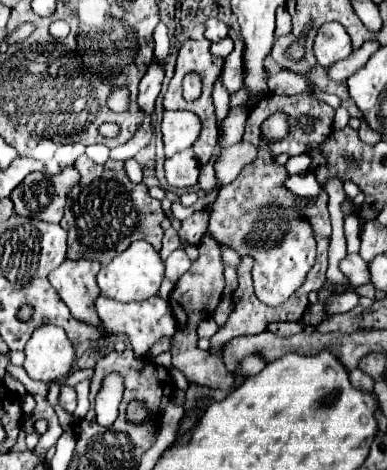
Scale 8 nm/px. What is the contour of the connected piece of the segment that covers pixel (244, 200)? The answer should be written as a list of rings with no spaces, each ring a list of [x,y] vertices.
[[[285,112],[271,114],[261,124],[263,142],[257,158],[247,164],[241,174],[227,186],[221,186],[211,212],[211,236],[219,244],[237,250],[239,258],[253,258],[253,284],[255,294],[269,306],[285,302],[305,280],[305,274],[315,262],[315,236],[307,222],[303,208],[305,198],[295,196],[285,188],[289,172],[275,162],[273,144],[289,136],[289,116]]]

